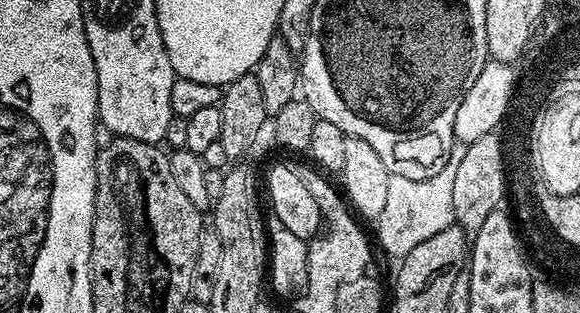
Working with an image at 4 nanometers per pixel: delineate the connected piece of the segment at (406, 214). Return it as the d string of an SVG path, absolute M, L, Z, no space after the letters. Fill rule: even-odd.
M457 145L451 151L449 161L441 169L441 173L433 173L425 181L413 181L409 177L393 175L389 177L389 189L385 196L385 209L381 209L377 226L379 226L379 243L394 257L402 257L409 249L421 245L433 233L441 233L441 229L455 223L453 209L453 181L457 174L457 165L461 165L463 147Z

